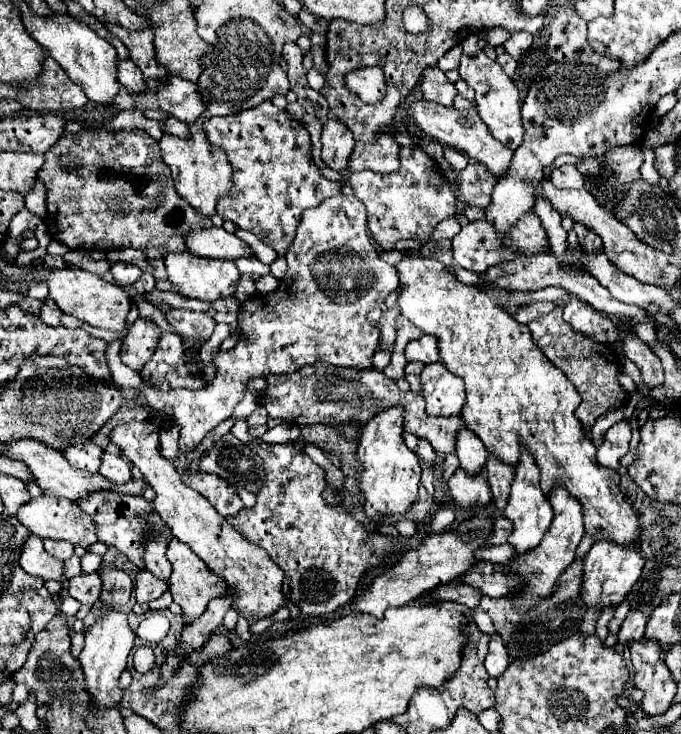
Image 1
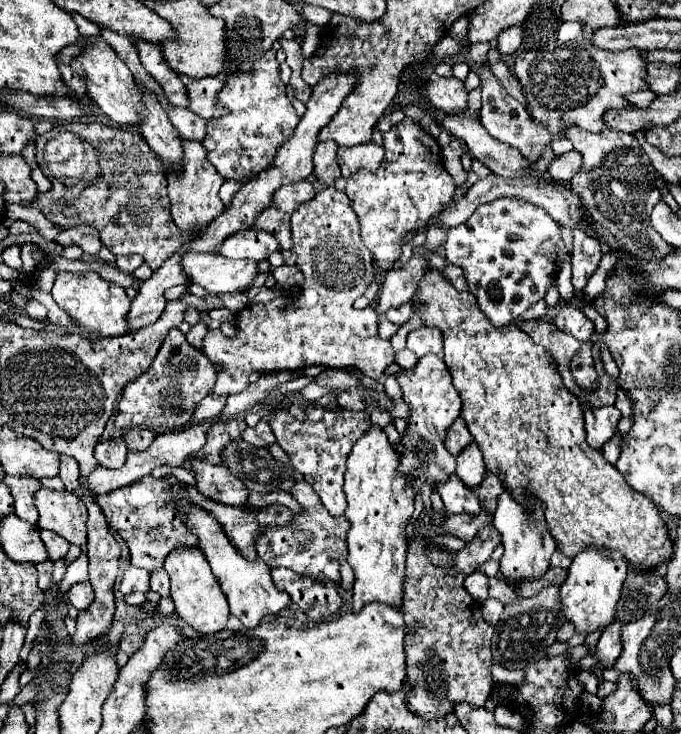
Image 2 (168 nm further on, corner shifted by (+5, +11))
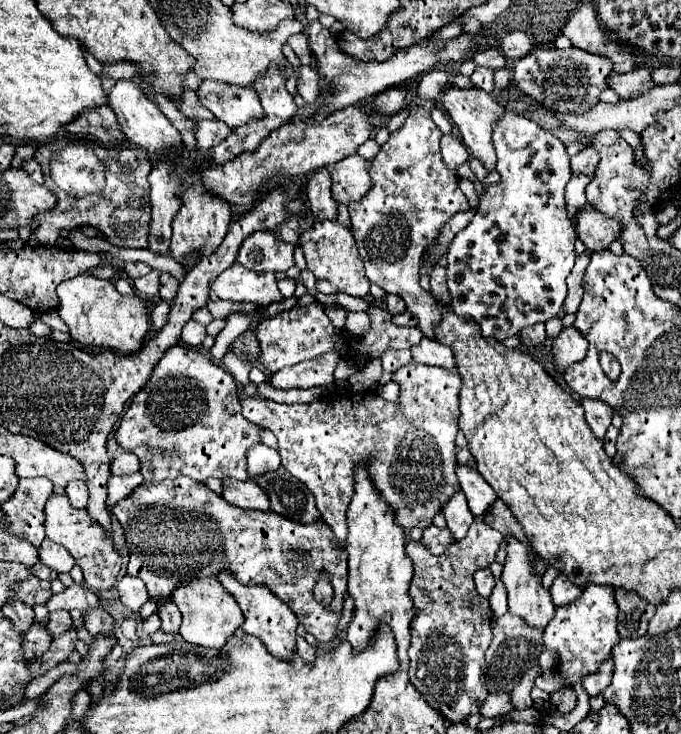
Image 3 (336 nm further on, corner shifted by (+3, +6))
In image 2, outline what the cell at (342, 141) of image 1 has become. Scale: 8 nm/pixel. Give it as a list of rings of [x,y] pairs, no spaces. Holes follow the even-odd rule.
[[[321,142],[317,144],[313,154],[313,164],[315,164],[313,176],[327,186],[331,186],[341,176],[337,164],[337,148],[339,146],[335,142]]]

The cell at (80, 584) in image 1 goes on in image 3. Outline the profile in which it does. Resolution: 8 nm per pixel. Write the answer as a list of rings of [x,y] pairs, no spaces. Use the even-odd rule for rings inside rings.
[[[93,607],[93,609],[87,609],[85,611],[85,627],[91,635],[99,635],[99,633],[105,633],[105,631],[111,631],[113,629],[113,617],[105,611],[105,609],[99,609],[99,607]]]

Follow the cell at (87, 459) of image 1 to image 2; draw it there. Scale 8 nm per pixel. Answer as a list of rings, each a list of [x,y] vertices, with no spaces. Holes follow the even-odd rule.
[[[61,456],[61,472],[59,472],[59,478],[63,480],[65,484],[65,492],[69,494],[75,494],[75,490],[79,488],[79,464],[77,460],[69,458],[69,456]]]

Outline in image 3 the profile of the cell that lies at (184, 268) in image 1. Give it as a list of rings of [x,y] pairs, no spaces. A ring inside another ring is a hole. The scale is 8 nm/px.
[[[233,263],[229,269],[219,273],[209,287],[219,299],[237,303],[251,301],[257,305],[269,305],[283,299],[273,273],[255,273],[239,263]]]

